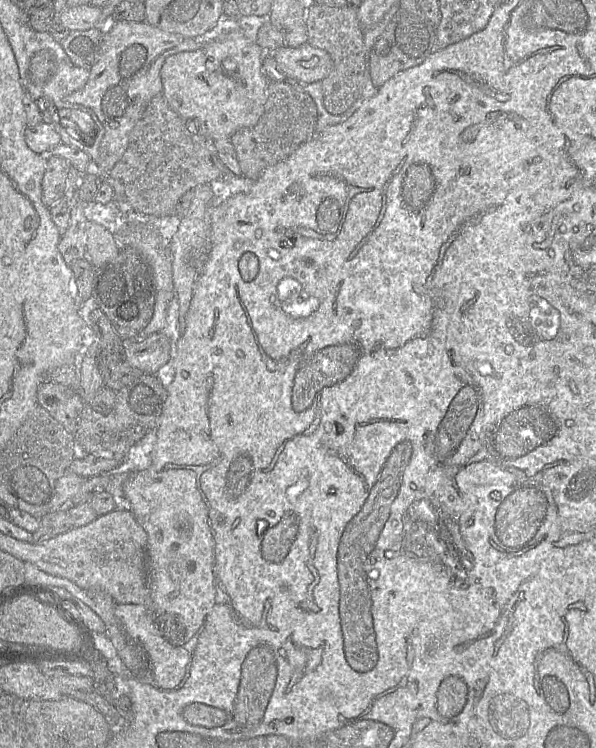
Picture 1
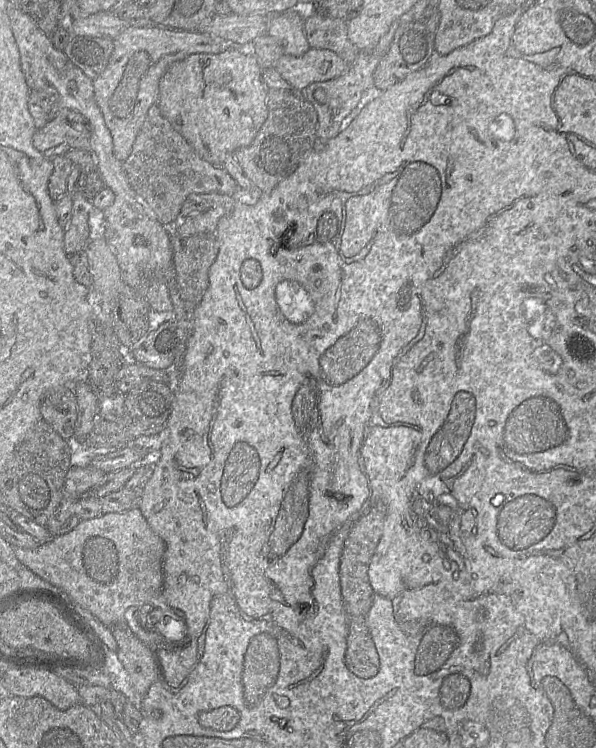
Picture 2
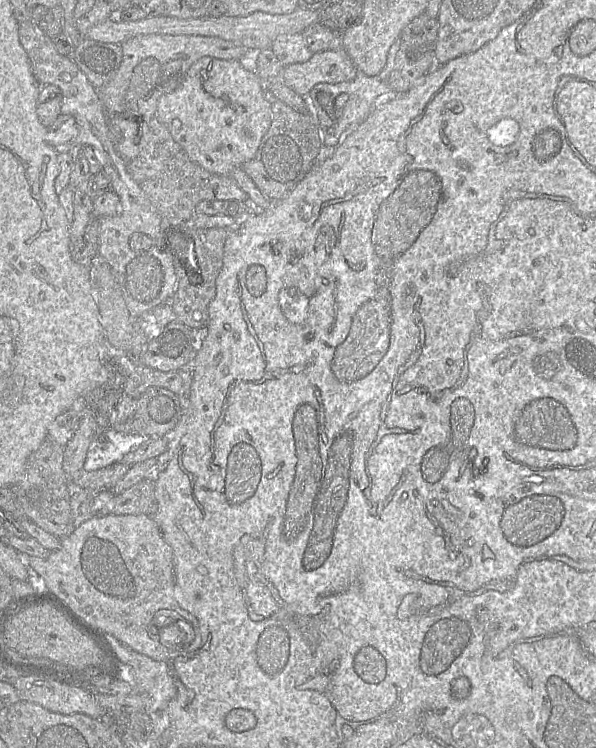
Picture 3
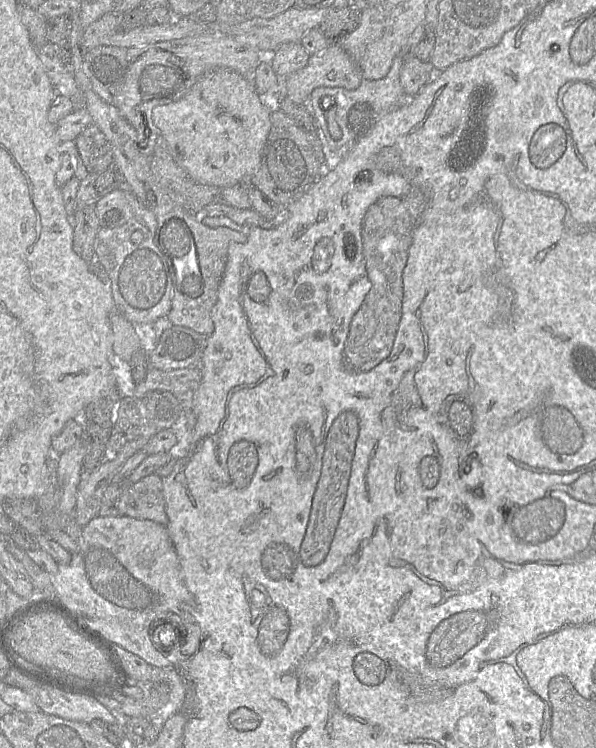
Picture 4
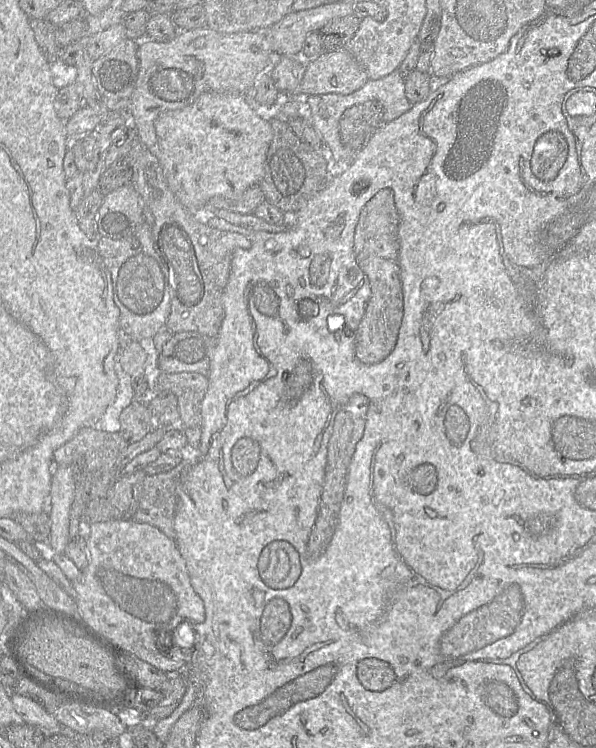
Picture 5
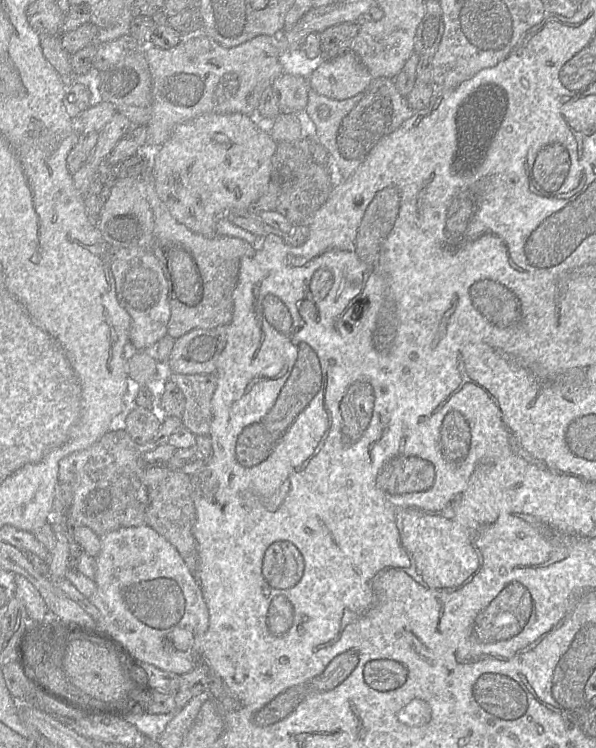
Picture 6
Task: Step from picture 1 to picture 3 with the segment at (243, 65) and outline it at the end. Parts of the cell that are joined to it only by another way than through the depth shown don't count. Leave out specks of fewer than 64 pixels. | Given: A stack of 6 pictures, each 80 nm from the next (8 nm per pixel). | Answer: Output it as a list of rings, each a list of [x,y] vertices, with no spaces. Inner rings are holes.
[[[212,57],[198,59],[188,69],[180,86],[160,97],[156,117],[192,161],[213,174],[226,176],[255,157],[272,122],[271,104],[267,99],[265,84],[256,72],[245,69],[239,60]]]

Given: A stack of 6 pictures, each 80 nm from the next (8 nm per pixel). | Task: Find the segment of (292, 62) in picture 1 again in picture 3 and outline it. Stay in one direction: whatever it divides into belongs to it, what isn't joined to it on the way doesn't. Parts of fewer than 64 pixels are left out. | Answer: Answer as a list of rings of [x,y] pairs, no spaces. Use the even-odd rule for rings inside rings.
[[[345,50],[315,53],[304,63],[283,67],[282,82],[302,97],[319,83],[336,84],[355,78],[357,67]]]

